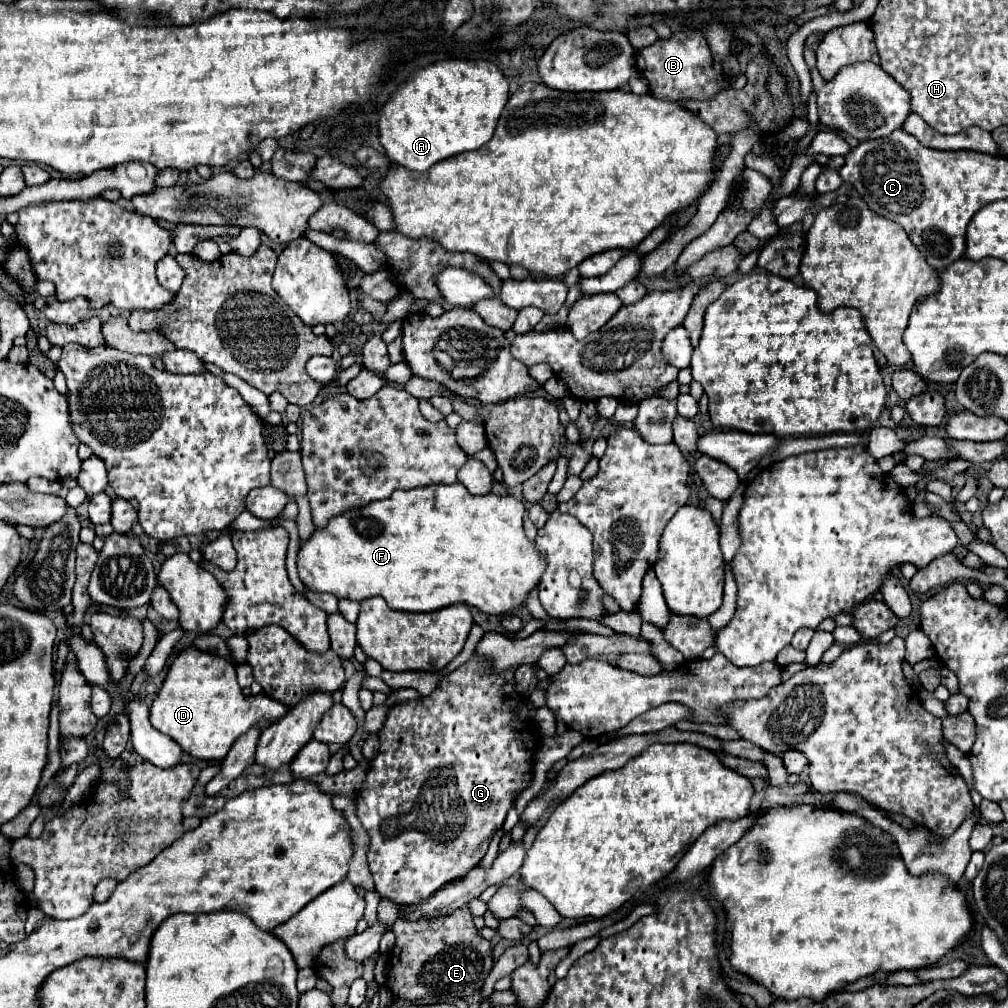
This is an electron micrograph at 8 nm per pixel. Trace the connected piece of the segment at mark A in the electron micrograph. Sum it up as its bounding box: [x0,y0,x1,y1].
[379,58,509,173]

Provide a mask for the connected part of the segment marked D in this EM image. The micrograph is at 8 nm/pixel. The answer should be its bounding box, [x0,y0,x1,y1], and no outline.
[149,647,289,761]

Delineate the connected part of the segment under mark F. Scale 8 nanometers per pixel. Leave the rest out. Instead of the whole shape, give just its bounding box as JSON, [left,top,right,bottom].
[297,483,543,615]

